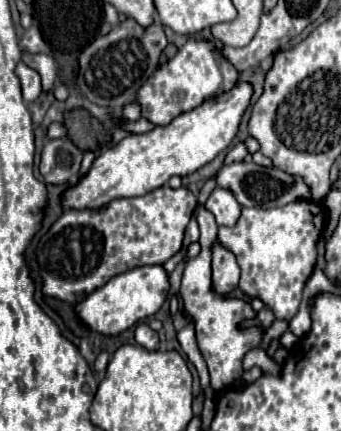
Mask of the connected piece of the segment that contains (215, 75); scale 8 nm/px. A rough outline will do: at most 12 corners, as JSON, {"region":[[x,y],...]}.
{"region":[[189,37],[157,65],[135,103],[169,125],[237,85],[239,71],[211,39]]}

